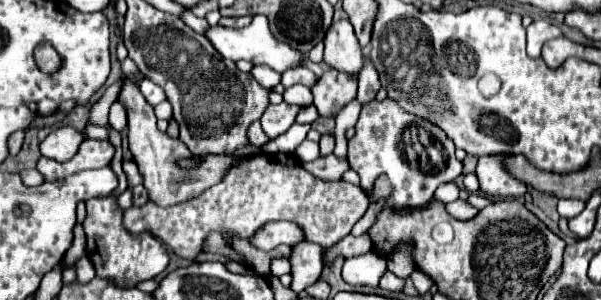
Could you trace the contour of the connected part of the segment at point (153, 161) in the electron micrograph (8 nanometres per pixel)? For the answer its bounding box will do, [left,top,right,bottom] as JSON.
[118,82,242,206]

